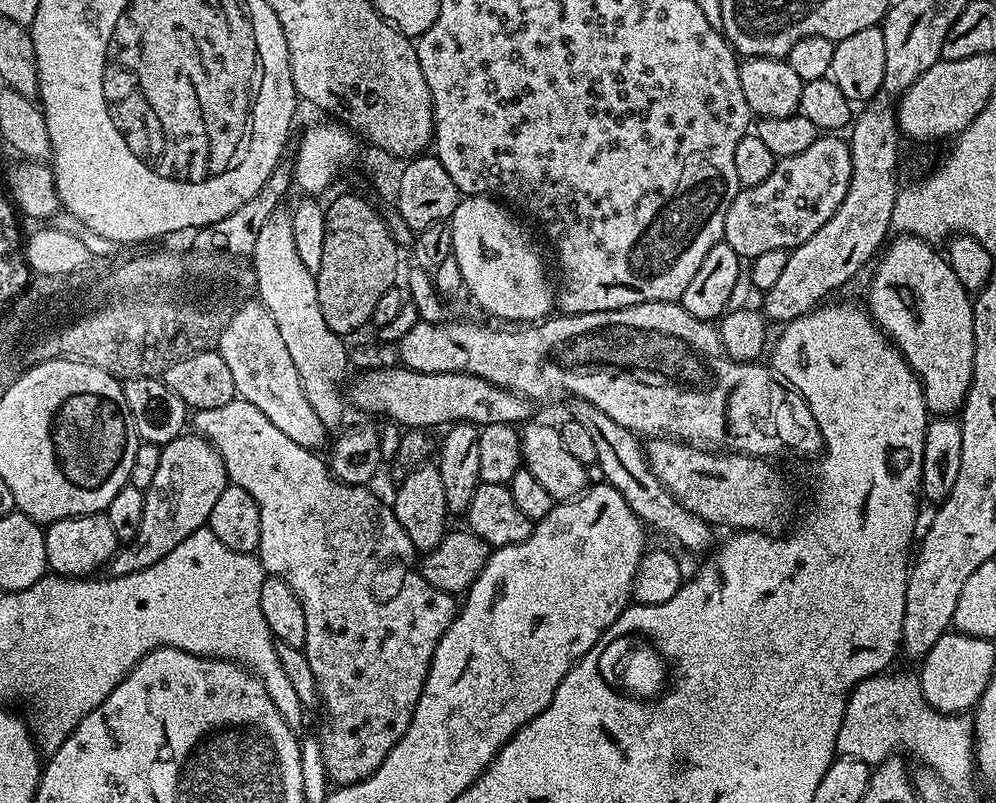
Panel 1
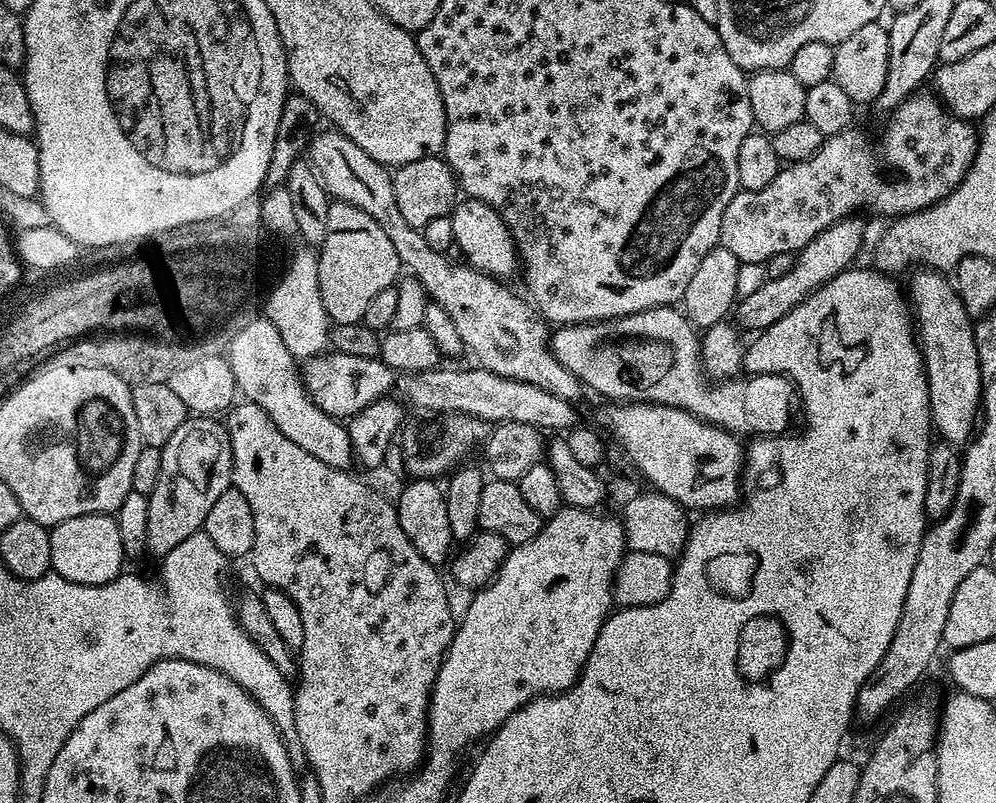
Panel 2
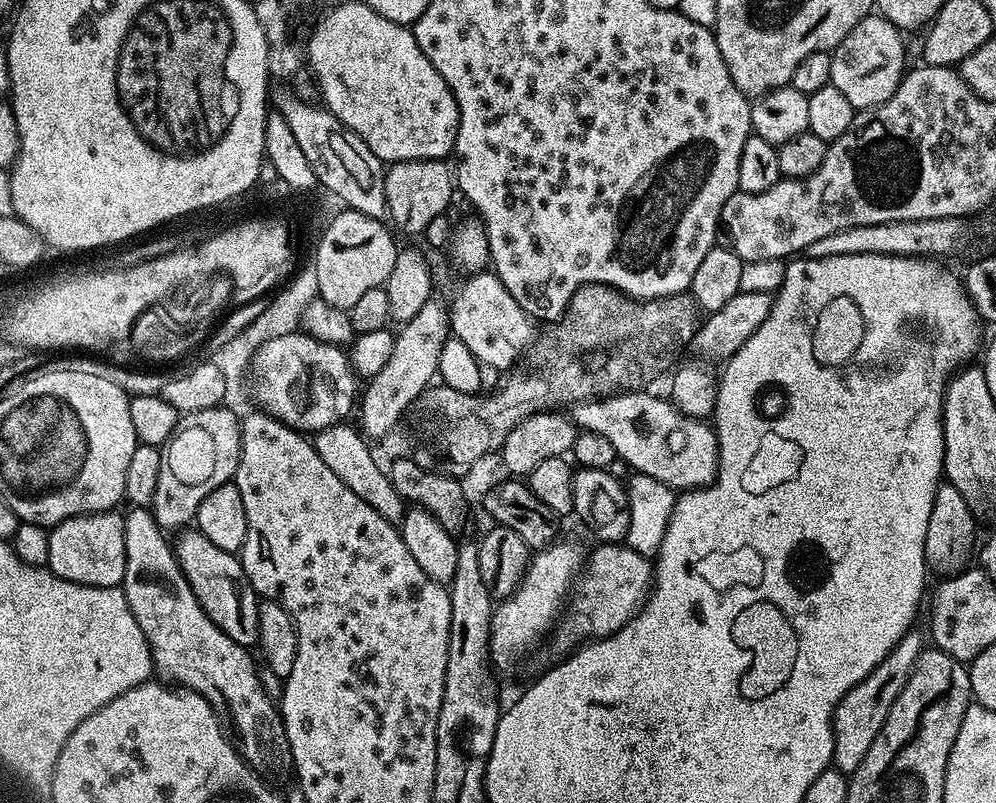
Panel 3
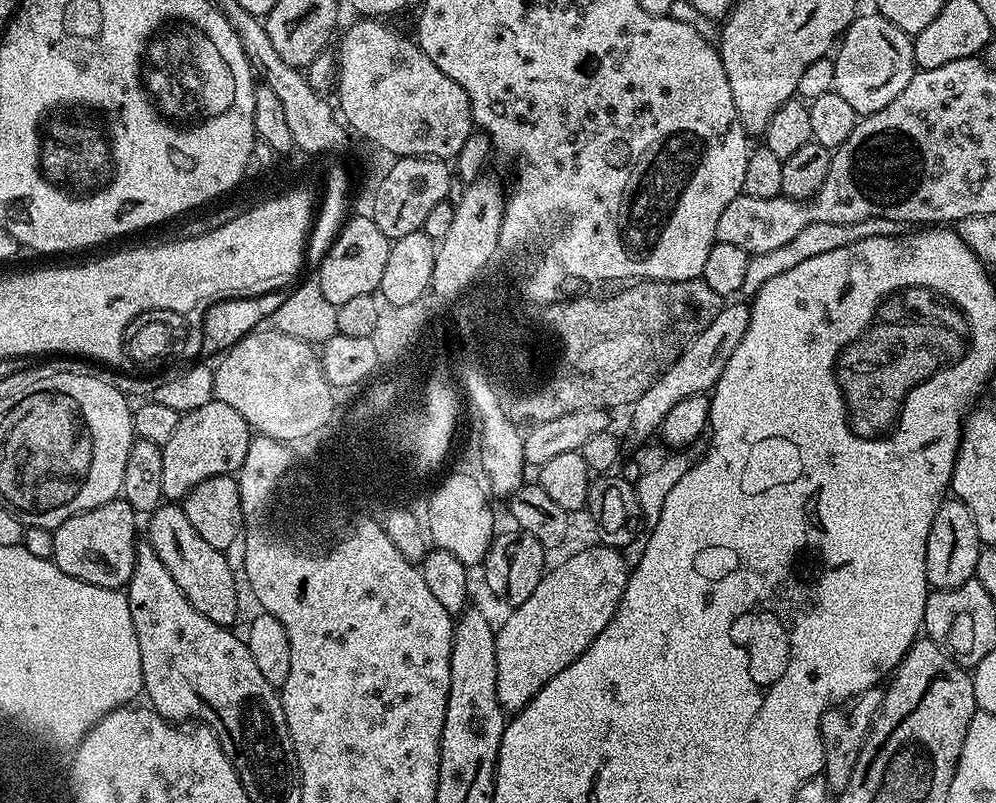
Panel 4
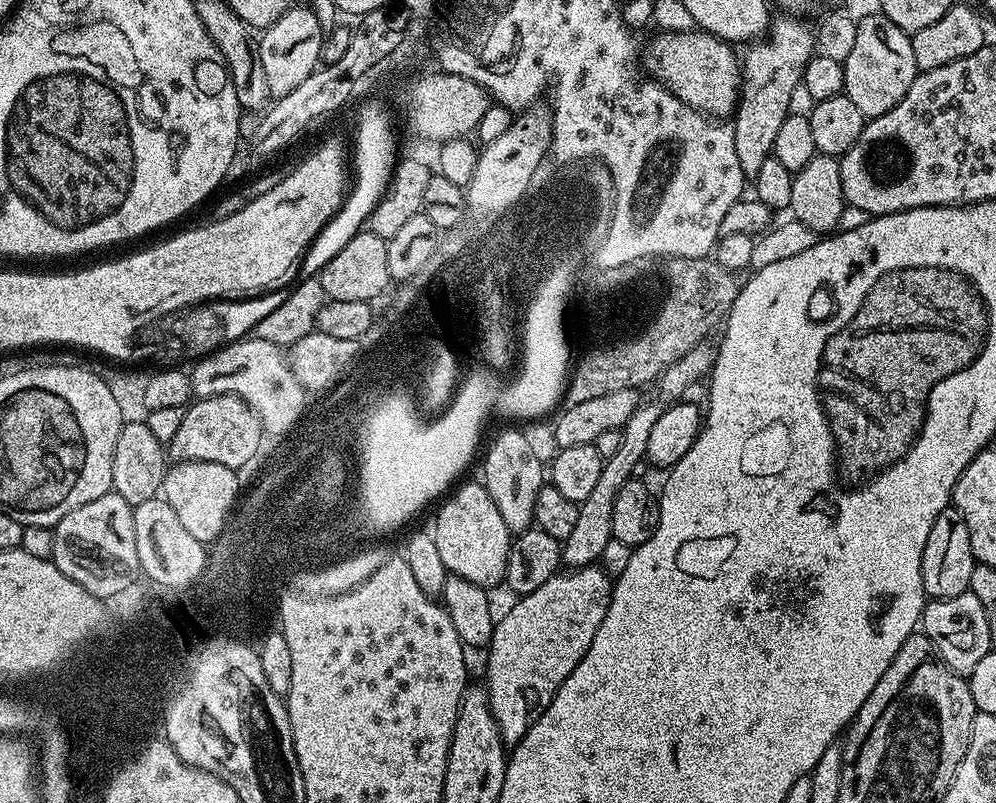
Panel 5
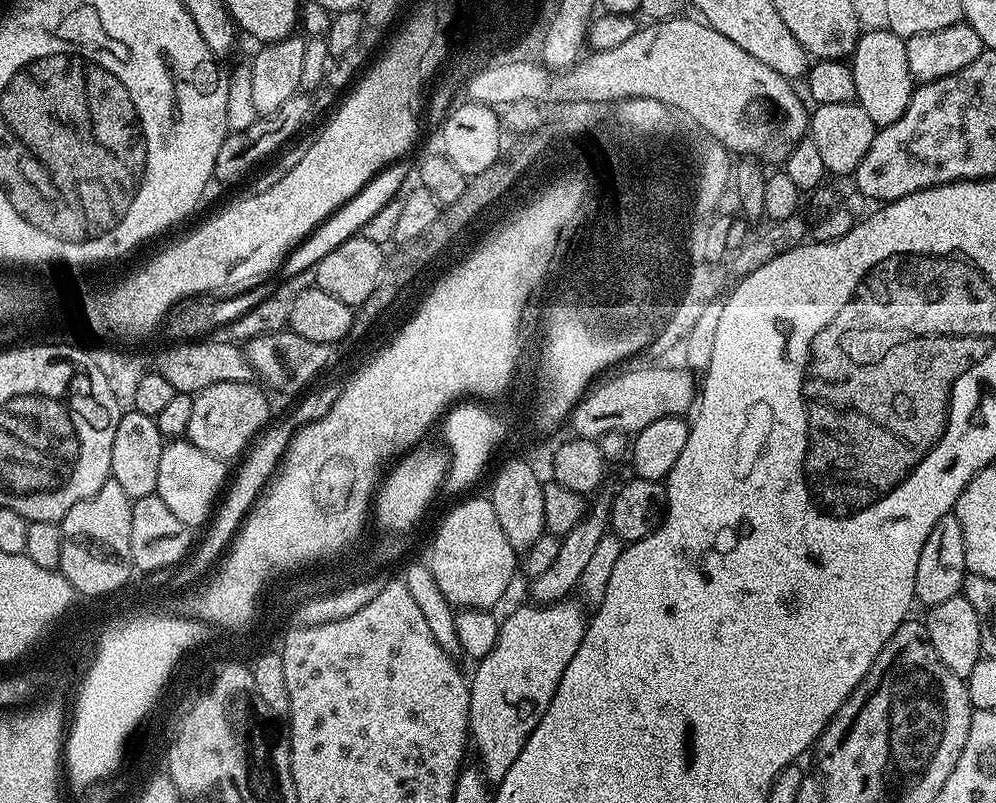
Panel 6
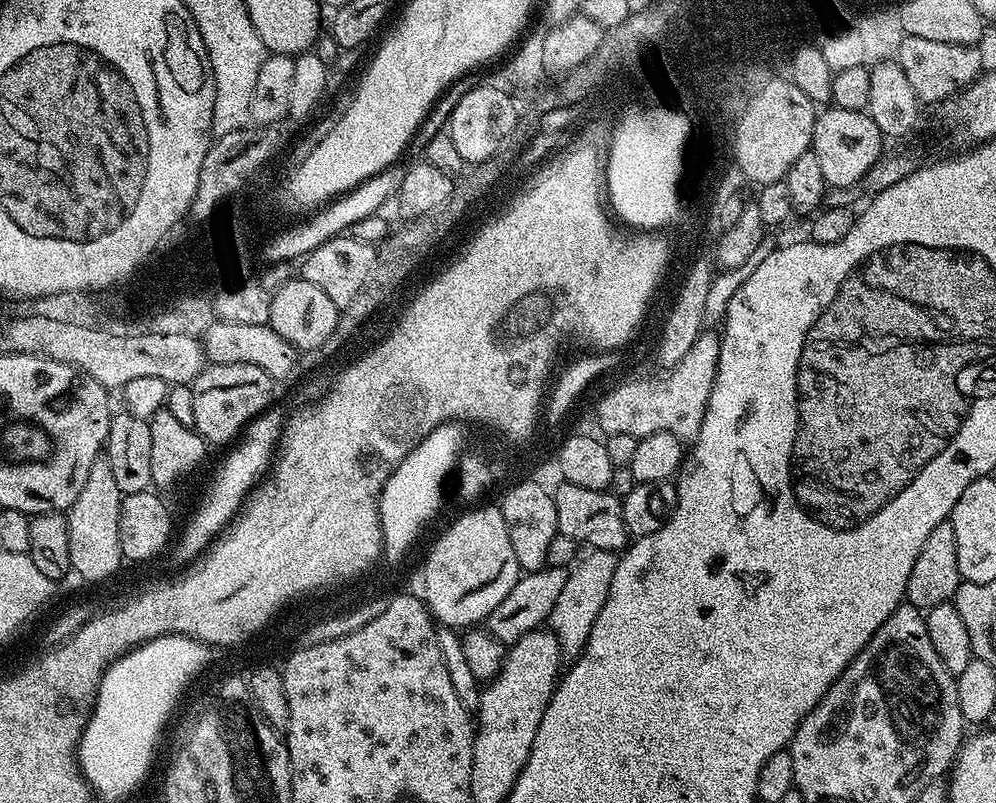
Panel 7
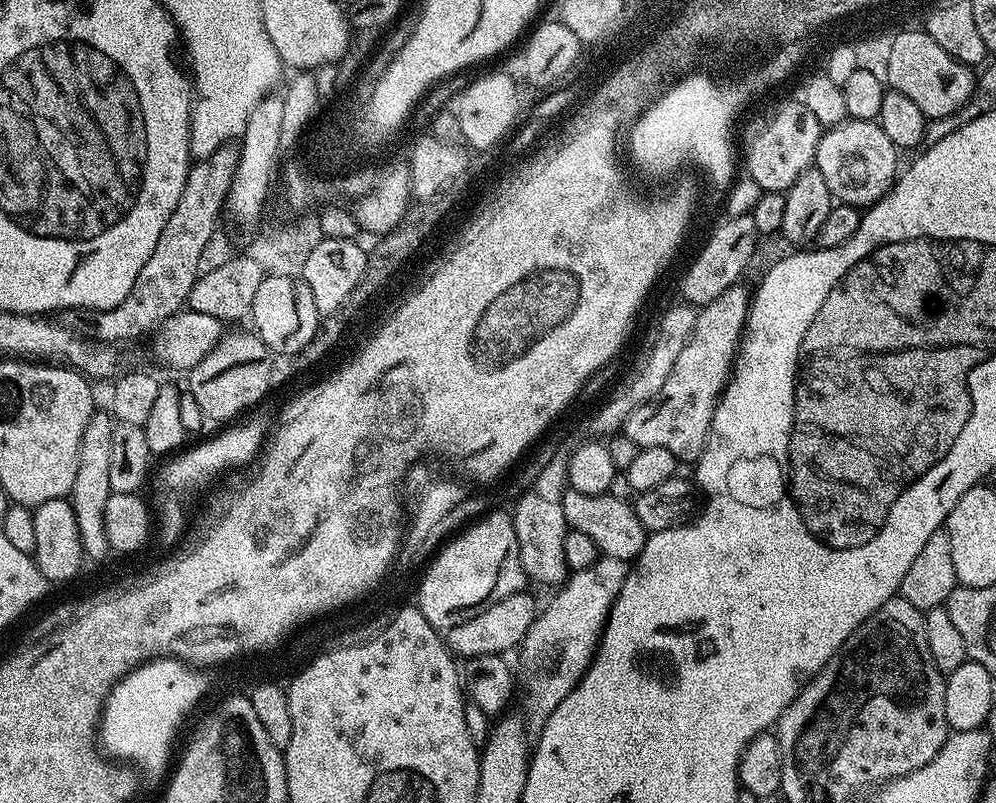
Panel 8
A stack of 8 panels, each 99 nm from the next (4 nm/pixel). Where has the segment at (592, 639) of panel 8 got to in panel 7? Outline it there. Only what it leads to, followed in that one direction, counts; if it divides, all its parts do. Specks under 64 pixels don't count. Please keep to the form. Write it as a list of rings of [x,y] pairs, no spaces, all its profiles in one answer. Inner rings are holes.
[[[592,550],[587,554],[589,556],[584,561],[581,559],[569,571],[566,586],[562,586],[562,595],[558,597],[558,602],[554,602],[554,610],[547,618],[550,631],[558,638],[561,653],[569,658],[575,658],[583,652],[594,626],[594,618],[598,618],[602,606],[606,606],[606,594],[610,594],[610,582],[614,579],[618,559],[615,552]]]

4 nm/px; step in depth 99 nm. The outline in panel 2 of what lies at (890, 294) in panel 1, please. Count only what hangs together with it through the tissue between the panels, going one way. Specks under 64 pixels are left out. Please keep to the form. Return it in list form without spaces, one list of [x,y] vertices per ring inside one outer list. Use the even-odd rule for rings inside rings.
[[[916,270],[908,288],[906,284],[906,296],[918,321],[935,431],[943,443],[967,445],[974,435],[980,411],[980,359],[973,317],[965,310],[953,281],[935,270]]]

